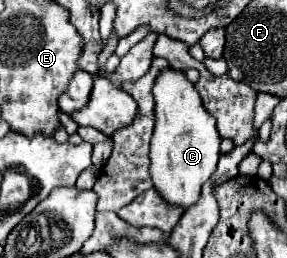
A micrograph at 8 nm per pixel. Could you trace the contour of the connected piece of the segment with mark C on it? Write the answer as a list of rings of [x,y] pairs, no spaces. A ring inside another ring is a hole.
[[[166,68],[154,84],[156,126],[150,144],[150,176],[154,190],[170,204],[182,210],[194,206],[204,182],[214,174],[220,158],[220,136],[216,120],[202,106],[194,84],[180,70]]]

